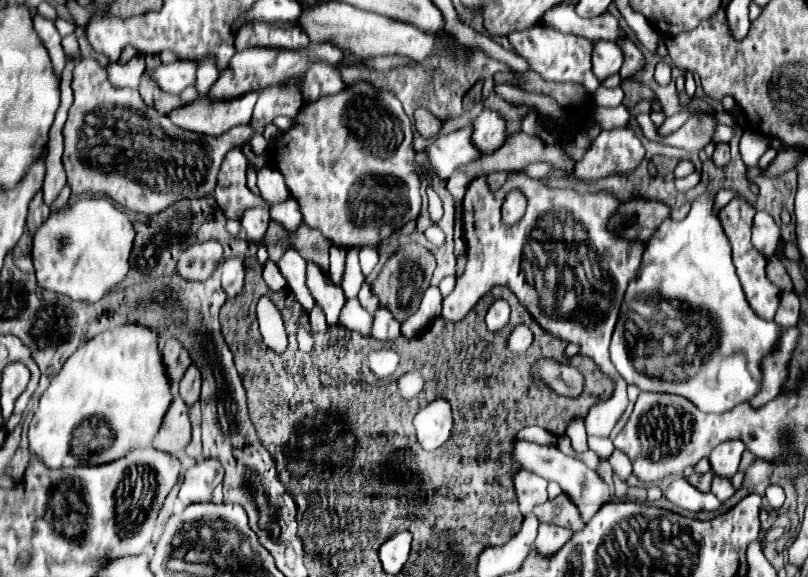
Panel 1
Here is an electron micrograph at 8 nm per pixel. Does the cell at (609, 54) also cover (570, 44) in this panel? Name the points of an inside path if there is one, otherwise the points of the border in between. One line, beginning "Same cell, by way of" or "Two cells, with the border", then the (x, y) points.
Two cells, with the border (594, 42), (592, 57), (593, 72), (594, 75), (598, 78), (598, 81), (601, 82)

